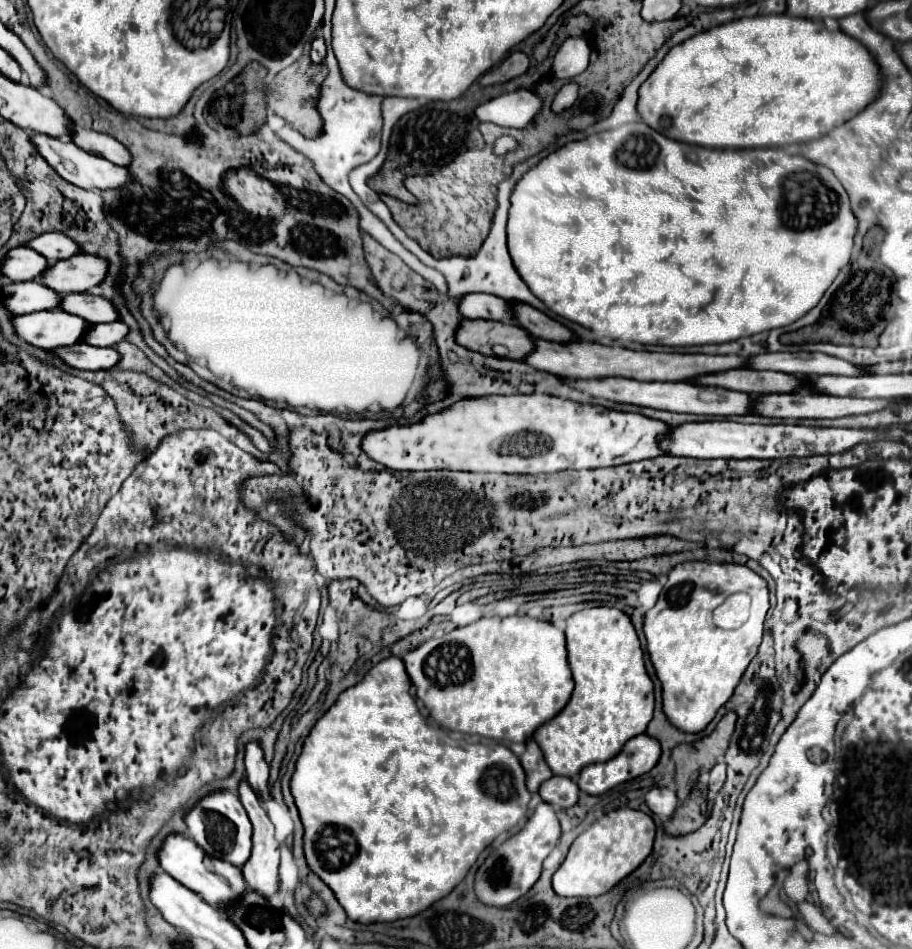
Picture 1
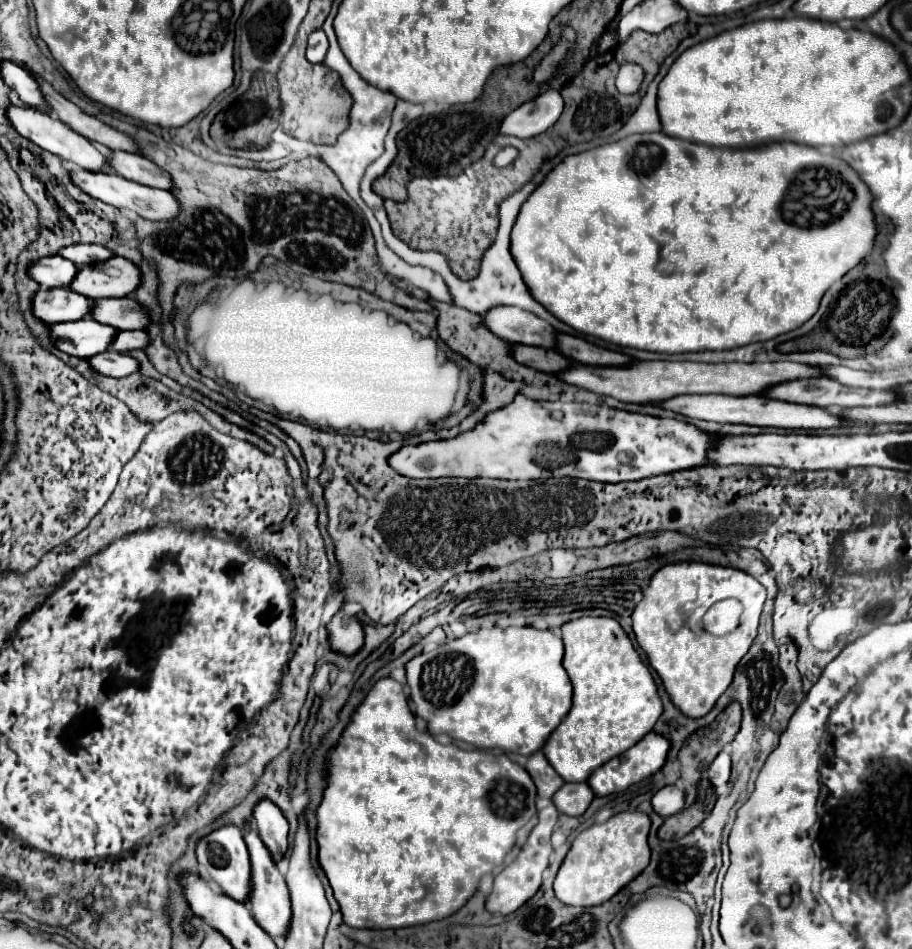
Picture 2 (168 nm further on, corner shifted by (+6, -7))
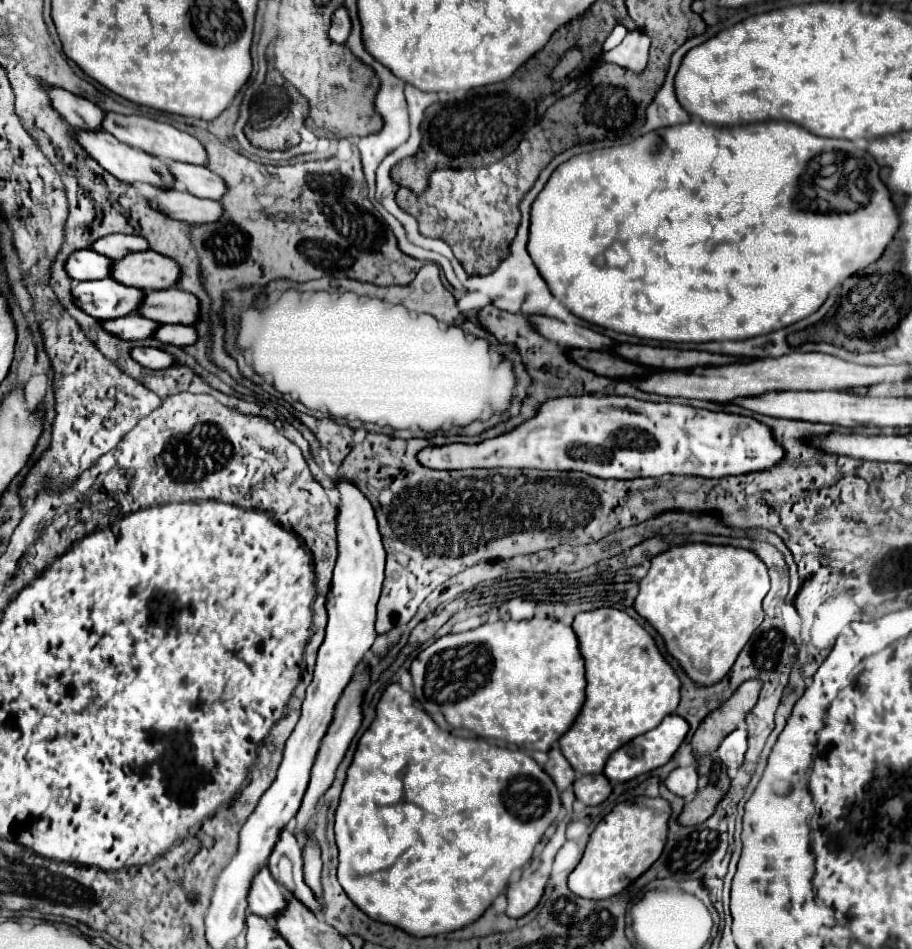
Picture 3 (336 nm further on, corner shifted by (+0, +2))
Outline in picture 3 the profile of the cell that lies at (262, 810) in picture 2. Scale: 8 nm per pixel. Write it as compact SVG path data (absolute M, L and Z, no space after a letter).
M281 830L281 840L277 842L277 846L269 858L269 870L271 870L273 878L285 890L289 890L297 900L301 900L313 914L323 912L323 906L319 904L319 900L315 898L311 888L305 886L301 848L289 830Z

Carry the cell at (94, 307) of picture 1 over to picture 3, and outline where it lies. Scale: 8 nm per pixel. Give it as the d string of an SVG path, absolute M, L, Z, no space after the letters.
M169 288L149 292L145 304L141 304L139 314L159 324L183 324L193 326L199 320L199 300L191 292Z

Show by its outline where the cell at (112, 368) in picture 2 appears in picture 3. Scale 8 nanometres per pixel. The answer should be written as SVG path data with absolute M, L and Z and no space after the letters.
M135 348L133 350L133 358L145 366L145 368L153 368L153 370L165 370L175 366L175 358L159 348Z

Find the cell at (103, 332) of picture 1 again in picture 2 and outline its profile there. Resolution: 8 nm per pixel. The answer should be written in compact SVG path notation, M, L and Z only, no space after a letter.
M119 331L111 341L111 351L127 353L133 349L143 349L147 343L149 343L149 337L145 331Z

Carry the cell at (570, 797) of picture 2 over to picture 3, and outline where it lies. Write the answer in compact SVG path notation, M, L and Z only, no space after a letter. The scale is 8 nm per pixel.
M593 774L593 776L581 776L573 784L577 800L581 800L587 806L597 806L611 794L611 784L605 778L605 774Z

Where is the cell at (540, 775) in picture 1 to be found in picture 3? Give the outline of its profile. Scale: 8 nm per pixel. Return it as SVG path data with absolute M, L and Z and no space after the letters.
M557 744L549 750L549 762L543 768L545 768L545 772L549 772L549 776L557 784L559 792L565 792L567 788L571 788L573 782L575 782L575 778L577 778L575 770L567 762L567 758L561 754L561 750L559 750Z

